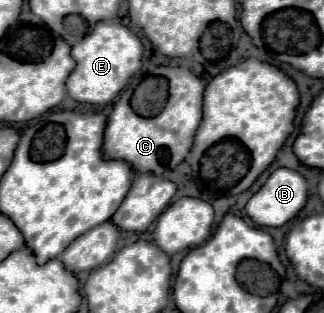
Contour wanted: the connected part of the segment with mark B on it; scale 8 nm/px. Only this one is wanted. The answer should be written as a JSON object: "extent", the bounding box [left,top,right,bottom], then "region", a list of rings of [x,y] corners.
{"extent":[246,169,308,227],"region":[[[276,169],[262,189],[246,203],[248,217],[262,227],[282,227],[308,201],[306,179],[292,169]]]}

